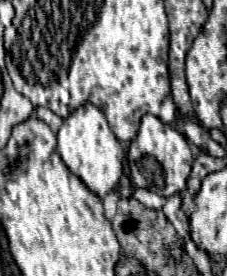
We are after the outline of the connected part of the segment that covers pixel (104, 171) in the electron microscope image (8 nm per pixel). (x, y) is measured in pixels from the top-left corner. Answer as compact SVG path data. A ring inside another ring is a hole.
M84 103L80 105L68 119L64 119L60 131L58 131L58 153L66 167L78 175L96 195L104 197L110 193L122 175L122 161L124 161L124 151L114 137L104 113L92 105Z

